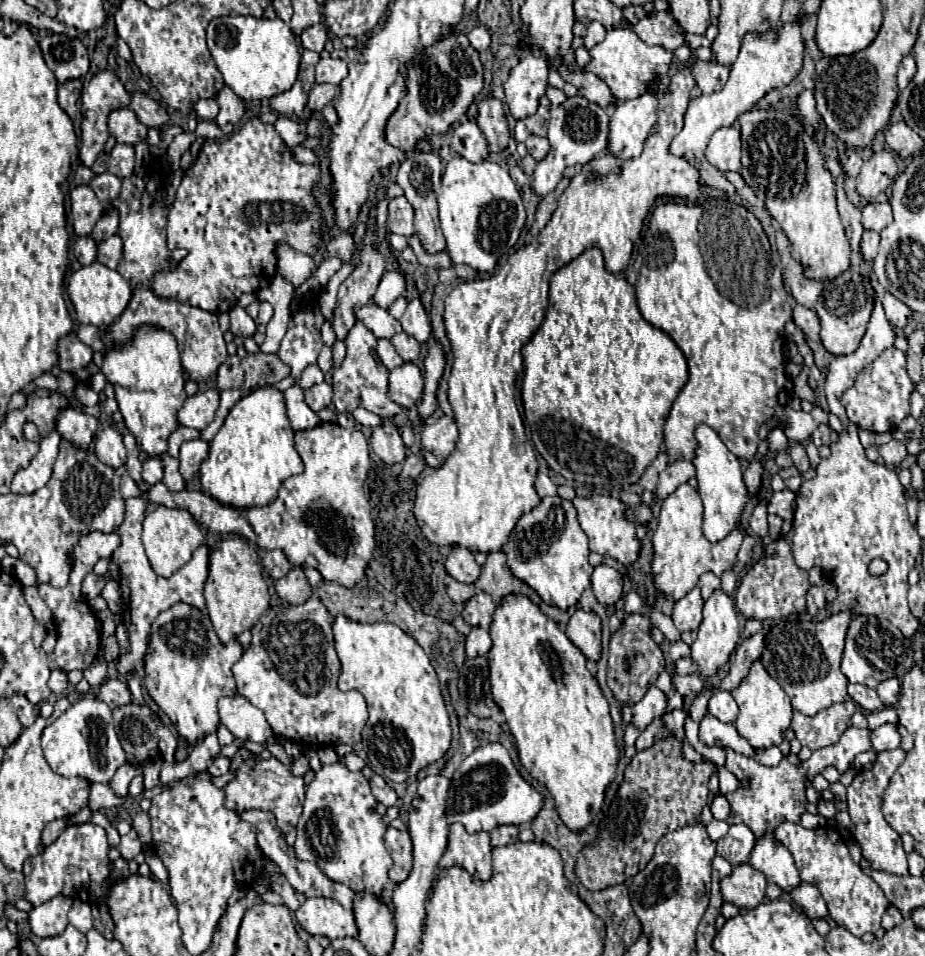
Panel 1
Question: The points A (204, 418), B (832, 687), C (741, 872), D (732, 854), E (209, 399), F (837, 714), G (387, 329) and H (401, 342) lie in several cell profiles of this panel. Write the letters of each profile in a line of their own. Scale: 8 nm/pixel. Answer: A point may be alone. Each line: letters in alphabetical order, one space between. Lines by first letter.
A E
B
C
D
F
G
H

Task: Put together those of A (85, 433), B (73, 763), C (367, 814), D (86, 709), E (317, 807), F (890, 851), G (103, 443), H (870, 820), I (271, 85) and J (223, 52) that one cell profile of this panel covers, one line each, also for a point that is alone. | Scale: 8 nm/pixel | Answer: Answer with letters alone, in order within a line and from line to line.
A
B D
C E
F H
G
I J

